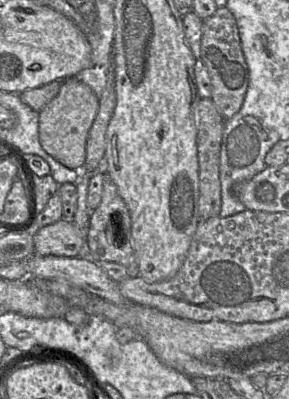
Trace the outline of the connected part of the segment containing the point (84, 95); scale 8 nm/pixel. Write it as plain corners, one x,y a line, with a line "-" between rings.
76,78
62,82
58,94
39,112
39,142
55,160
80,171
86,159
86,141
99,108
99,98

